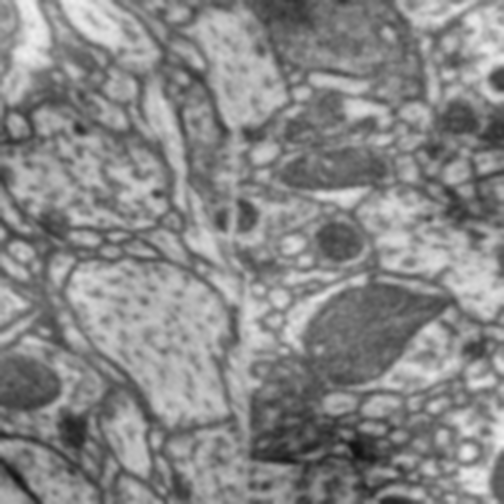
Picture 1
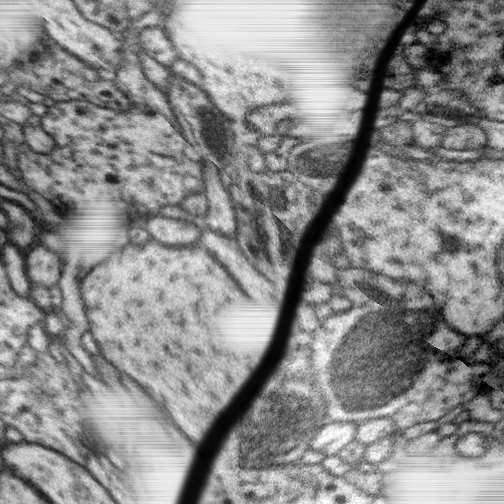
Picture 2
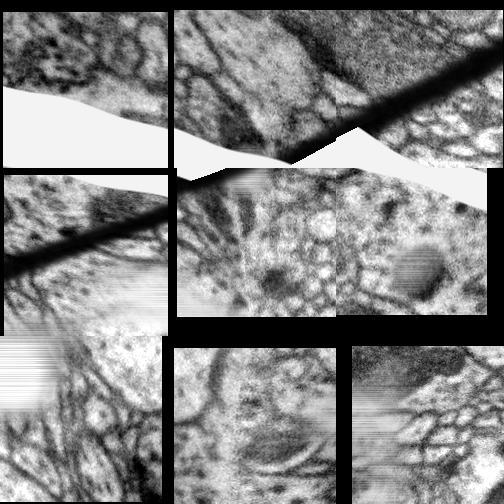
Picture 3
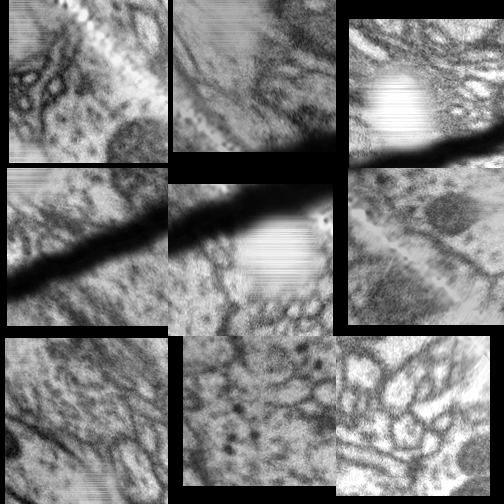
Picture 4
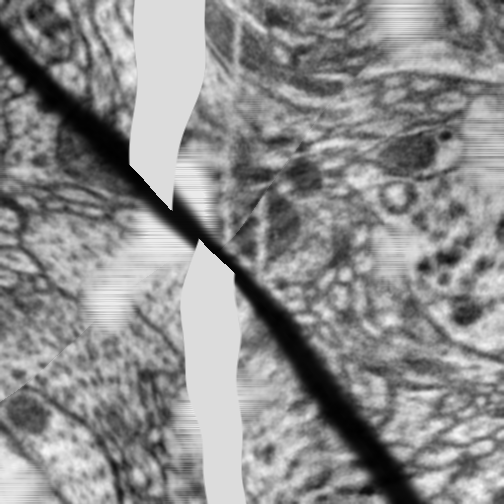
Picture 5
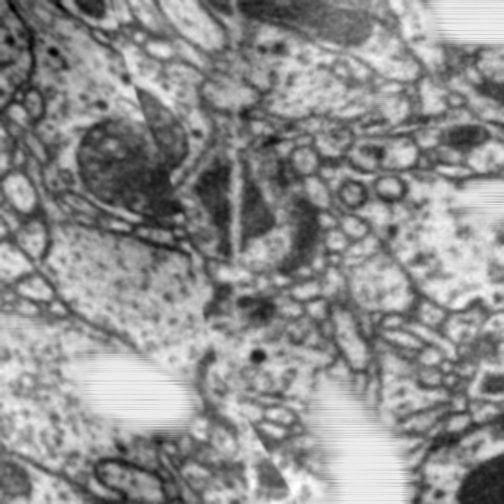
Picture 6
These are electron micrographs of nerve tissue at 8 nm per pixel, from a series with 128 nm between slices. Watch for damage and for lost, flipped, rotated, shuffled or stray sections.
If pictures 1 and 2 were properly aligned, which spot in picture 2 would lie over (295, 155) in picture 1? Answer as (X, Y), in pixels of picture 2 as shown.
(292, 149)

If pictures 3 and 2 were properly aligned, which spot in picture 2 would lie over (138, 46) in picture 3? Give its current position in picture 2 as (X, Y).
(112, 51)

